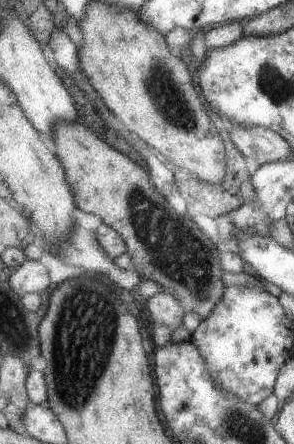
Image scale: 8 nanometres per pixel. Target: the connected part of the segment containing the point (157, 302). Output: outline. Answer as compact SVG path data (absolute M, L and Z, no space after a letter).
M165 292L154 294L147 300L147 307L152 324L161 324L170 330L176 330L183 325L186 313L174 295Z

